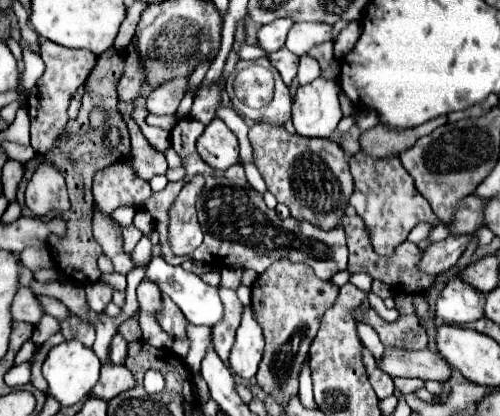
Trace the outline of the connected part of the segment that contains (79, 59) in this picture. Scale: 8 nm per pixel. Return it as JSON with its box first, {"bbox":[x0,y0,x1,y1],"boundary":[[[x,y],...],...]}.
{"bbox":[26,41,96,153],"boundary":[[[40,41],[40,55],[44,59],[46,71],[36,81],[36,87],[26,97],[26,109],[30,117],[30,139],[36,153],[46,153],[54,141],[64,131],[64,125],[68,123],[68,105],[72,95],[80,85],[86,83],[90,71],[96,67],[96,55],[92,55],[86,49],[66,49],[56,43]]]}

